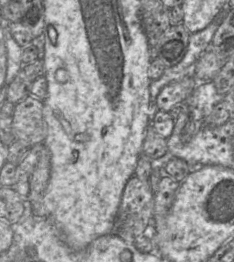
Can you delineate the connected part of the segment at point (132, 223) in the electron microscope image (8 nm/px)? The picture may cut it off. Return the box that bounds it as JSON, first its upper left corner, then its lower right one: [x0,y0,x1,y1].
[113,176,154,244]

